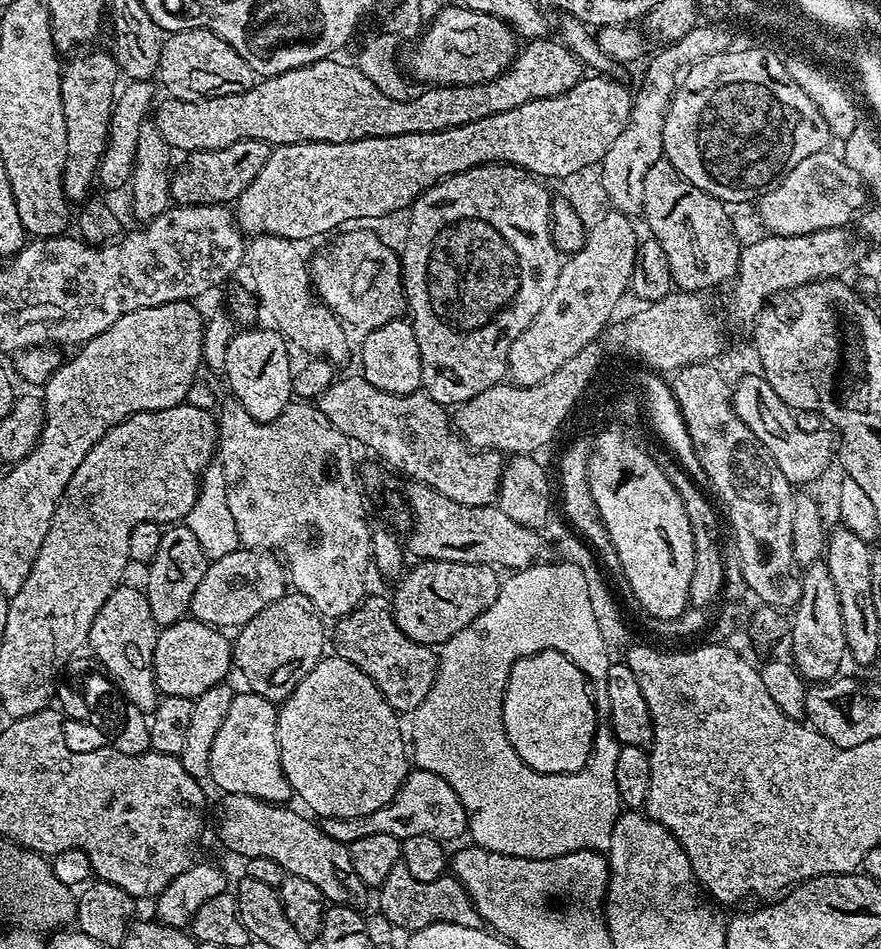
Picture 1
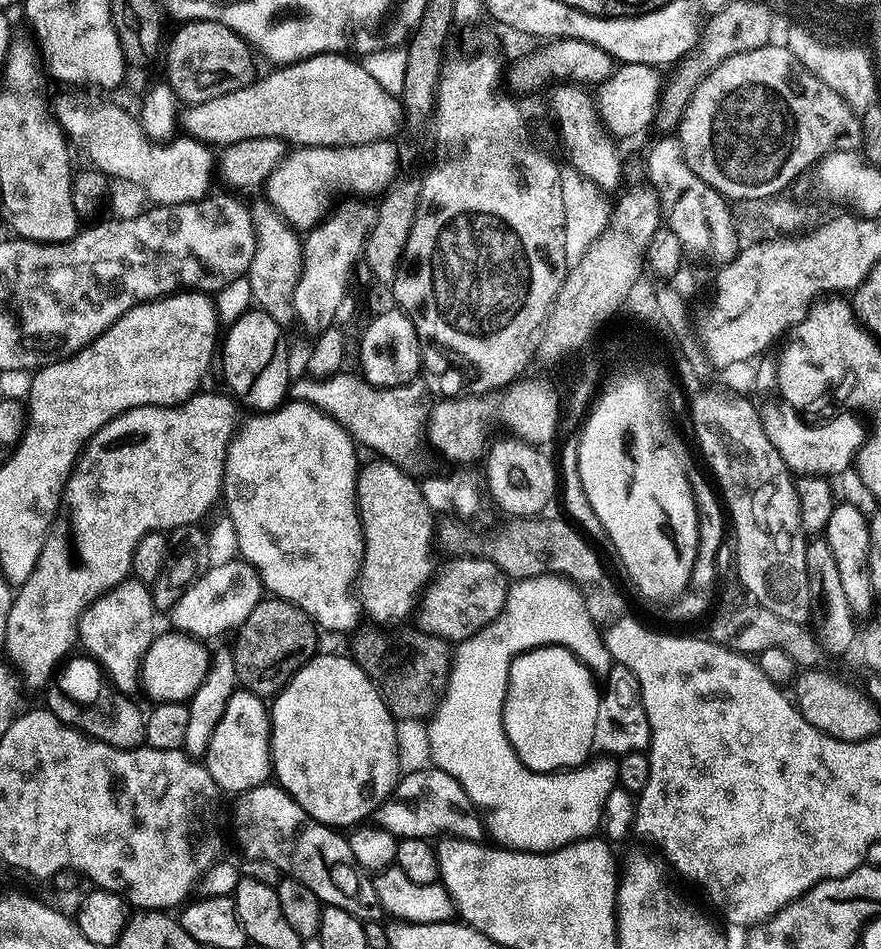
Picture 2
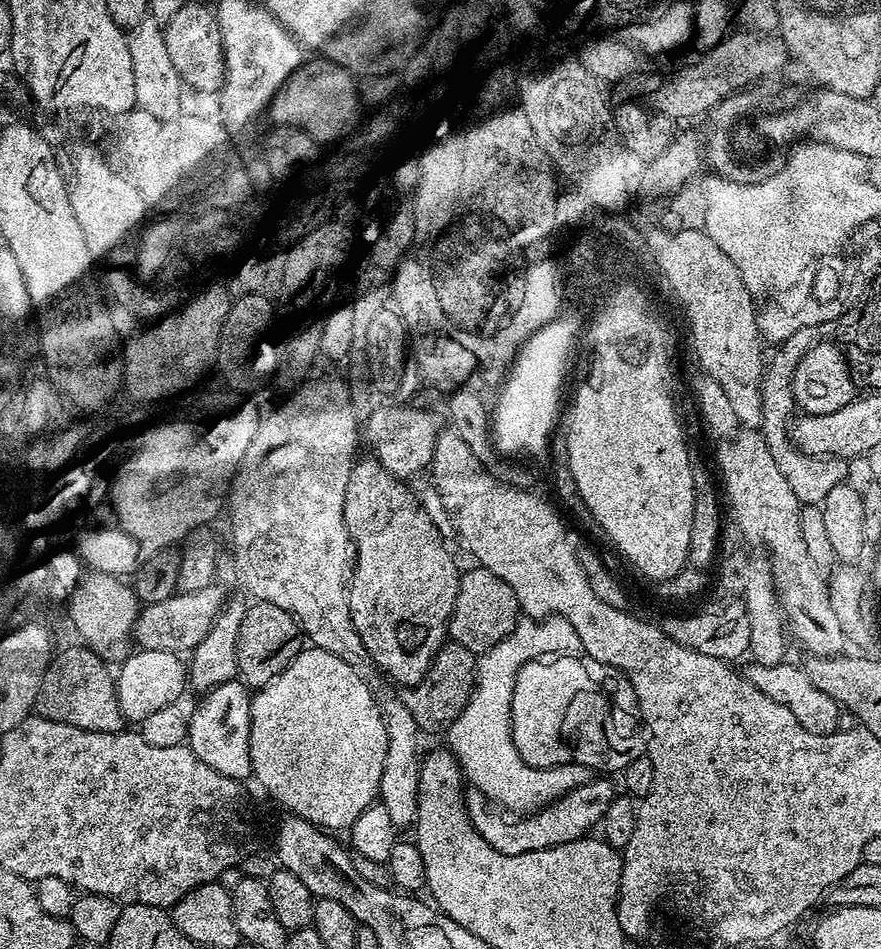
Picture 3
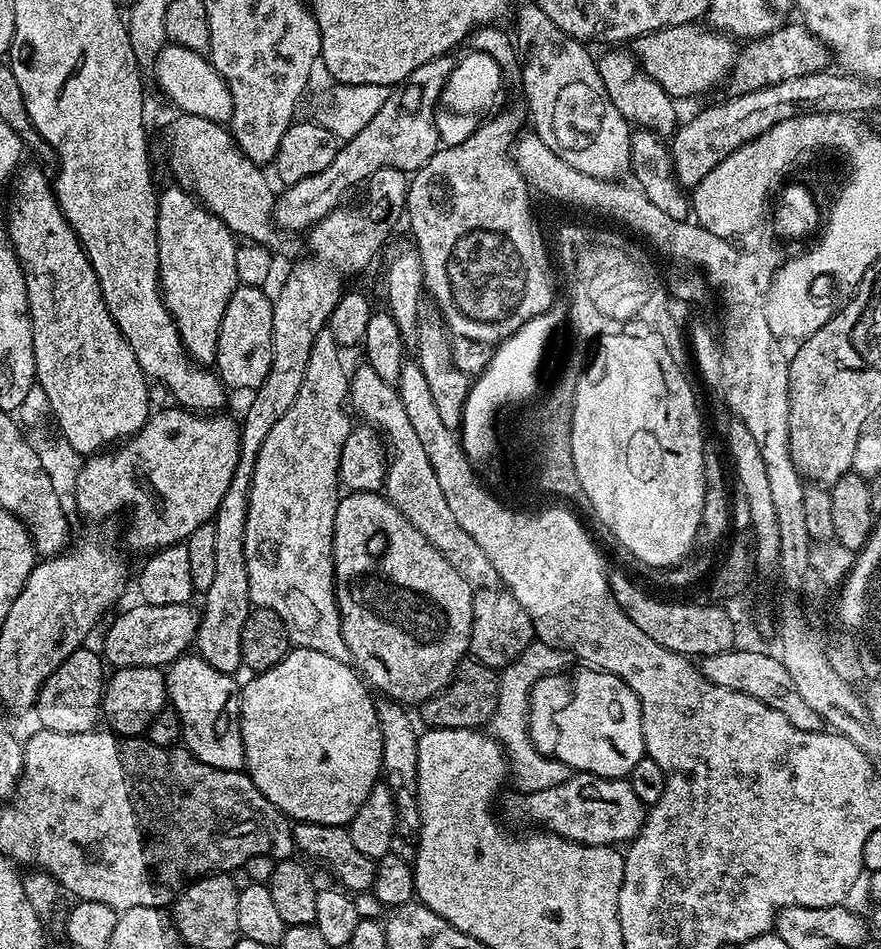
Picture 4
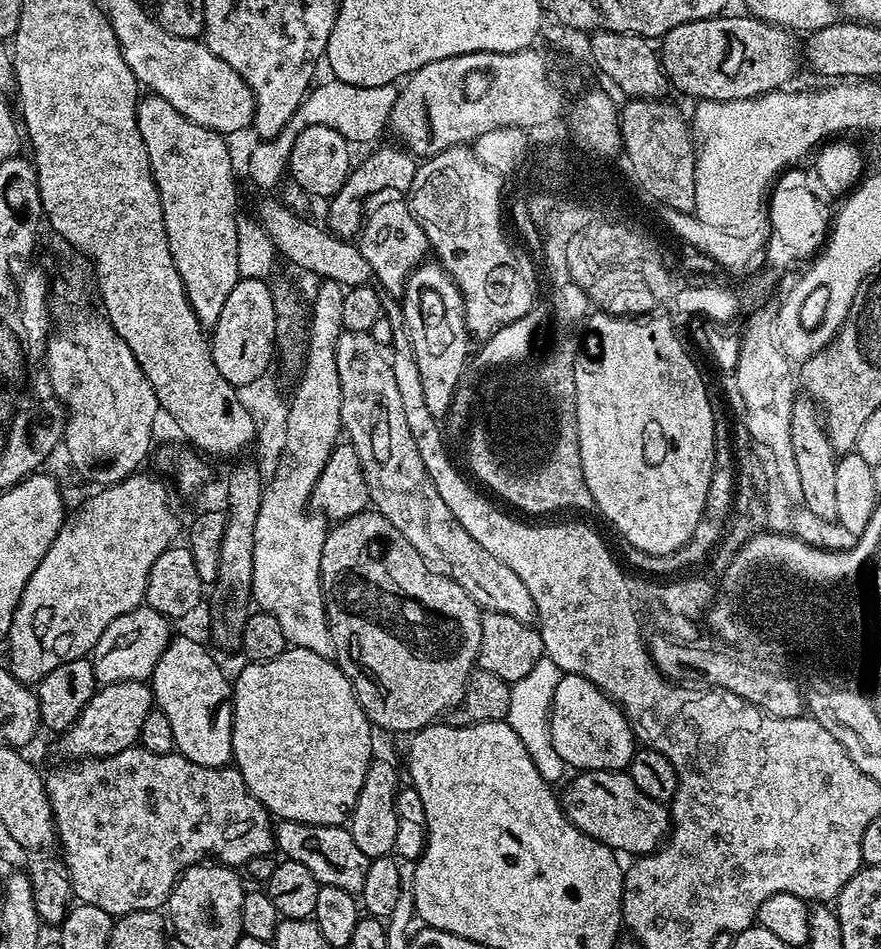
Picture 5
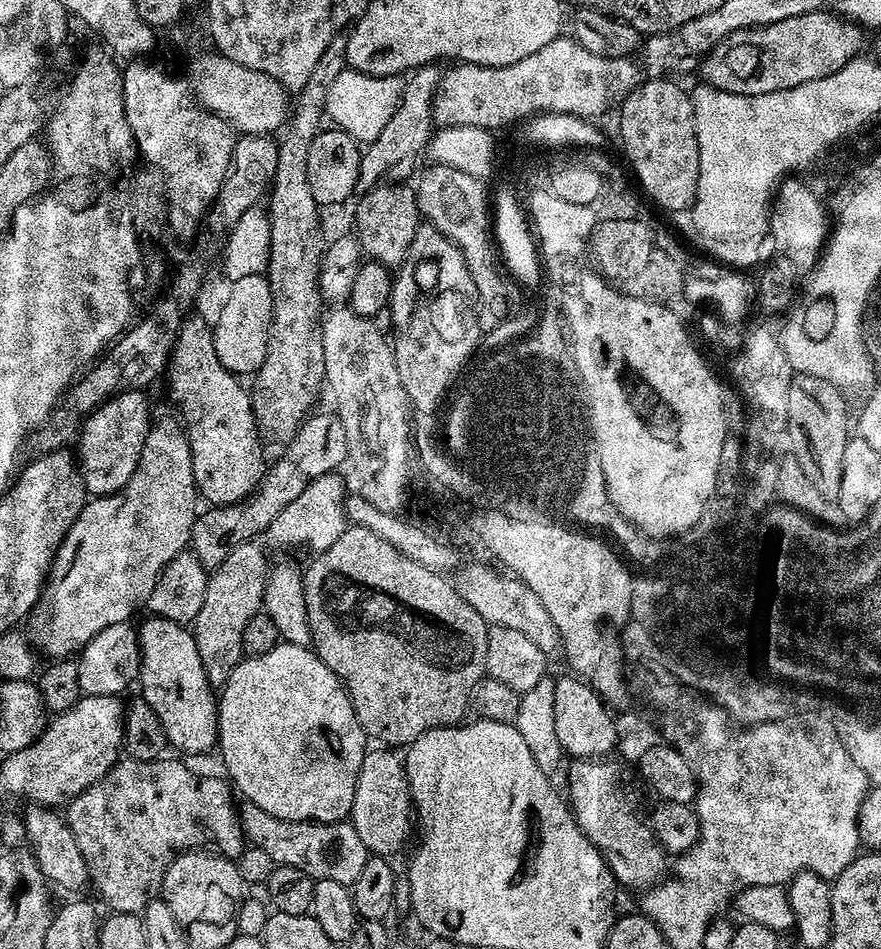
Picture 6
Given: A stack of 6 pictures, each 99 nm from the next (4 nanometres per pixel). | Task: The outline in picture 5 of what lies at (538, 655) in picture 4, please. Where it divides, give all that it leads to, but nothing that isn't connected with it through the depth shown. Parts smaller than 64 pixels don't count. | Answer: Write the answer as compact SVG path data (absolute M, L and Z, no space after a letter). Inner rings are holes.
M542 658L526 674L526 678L518 678L518 682L510 685L510 710L508 711L508 725L522 738L522 746L526 746L526 754L538 766L538 774L549 782L563 781L565 779L566 765L564 759L559 756L558 750L554 750L554 742L550 738L550 722L552 721L552 703L554 702L554 690L558 690L558 682L562 673L560 667L547 658Z

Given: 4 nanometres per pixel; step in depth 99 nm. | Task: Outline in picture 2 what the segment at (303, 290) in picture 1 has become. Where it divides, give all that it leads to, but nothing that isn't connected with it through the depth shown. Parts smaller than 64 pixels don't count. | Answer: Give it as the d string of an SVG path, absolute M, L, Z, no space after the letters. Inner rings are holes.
M266 198L251 201L250 211L256 231L256 250L254 262L250 262L248 267L247 278L250 282L250 290L253 291L255 307L261 312L270 314L270 318L275 320L291 321L293 319L292 295L300 277L301 233L293 228Z

